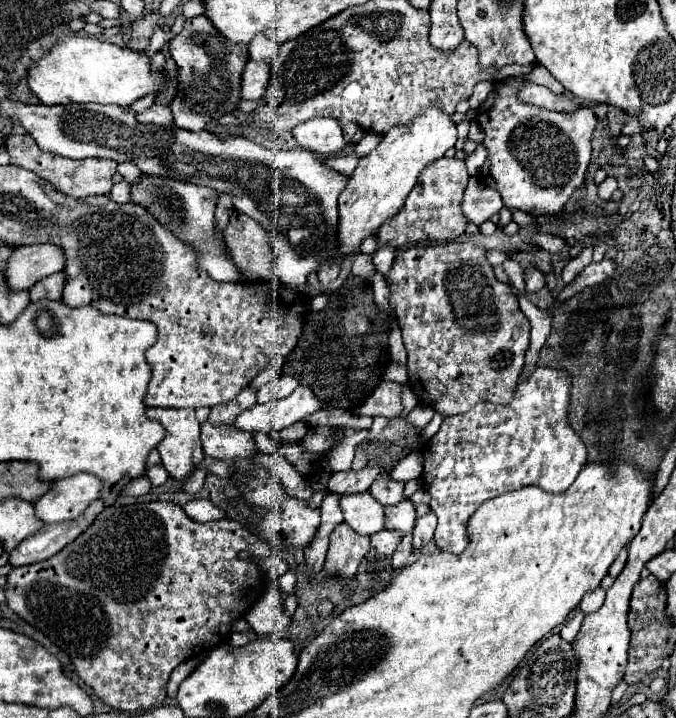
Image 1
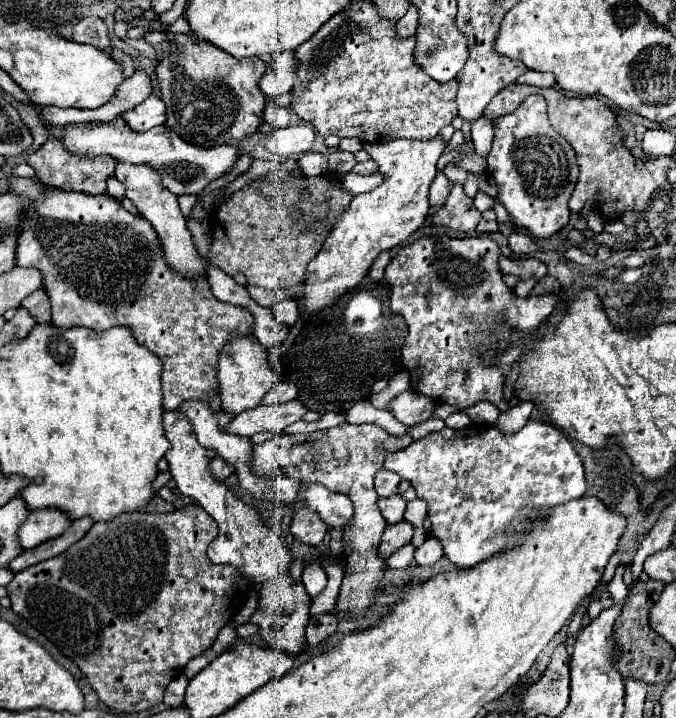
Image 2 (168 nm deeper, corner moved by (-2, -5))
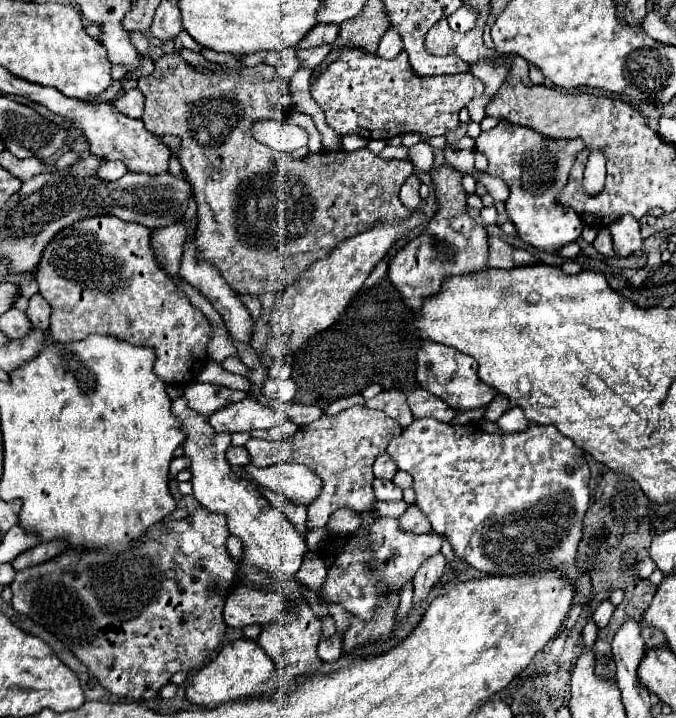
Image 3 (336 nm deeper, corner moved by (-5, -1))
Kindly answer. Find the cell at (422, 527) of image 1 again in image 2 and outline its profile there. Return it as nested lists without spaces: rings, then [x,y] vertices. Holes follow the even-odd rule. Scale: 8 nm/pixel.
[[[428,535],[426,541],[414,551],[414,559],[420,567],[434,565],[440,557],[442,557],[442,545],[440,545],[440,539],[436,539],[434,535]]]

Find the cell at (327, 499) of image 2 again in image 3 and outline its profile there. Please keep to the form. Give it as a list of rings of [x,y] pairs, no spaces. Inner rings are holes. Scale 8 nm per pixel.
[[[247,463],[245,471],[259,485],[265,485],[277,493],[283,493],[295,505],[309,505],[321,493],[321,479],[303,465],[255,467]]]

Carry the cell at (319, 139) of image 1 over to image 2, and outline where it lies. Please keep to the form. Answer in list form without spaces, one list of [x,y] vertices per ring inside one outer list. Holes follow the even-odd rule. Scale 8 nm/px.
[[[308,125],[274,129],[266,143],[266,147],[280,159],[308,153],[312,145],[314,145],[314,129]]]

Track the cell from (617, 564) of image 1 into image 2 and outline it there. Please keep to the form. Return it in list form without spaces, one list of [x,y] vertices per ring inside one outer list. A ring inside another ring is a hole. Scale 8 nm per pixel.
[[[618,565],[612,581],[608,584],[607,589],[613,597],[614,603],[625,603],[625,598],[628,595],[628,586],[624,583],[623,576],[626,567]]]

